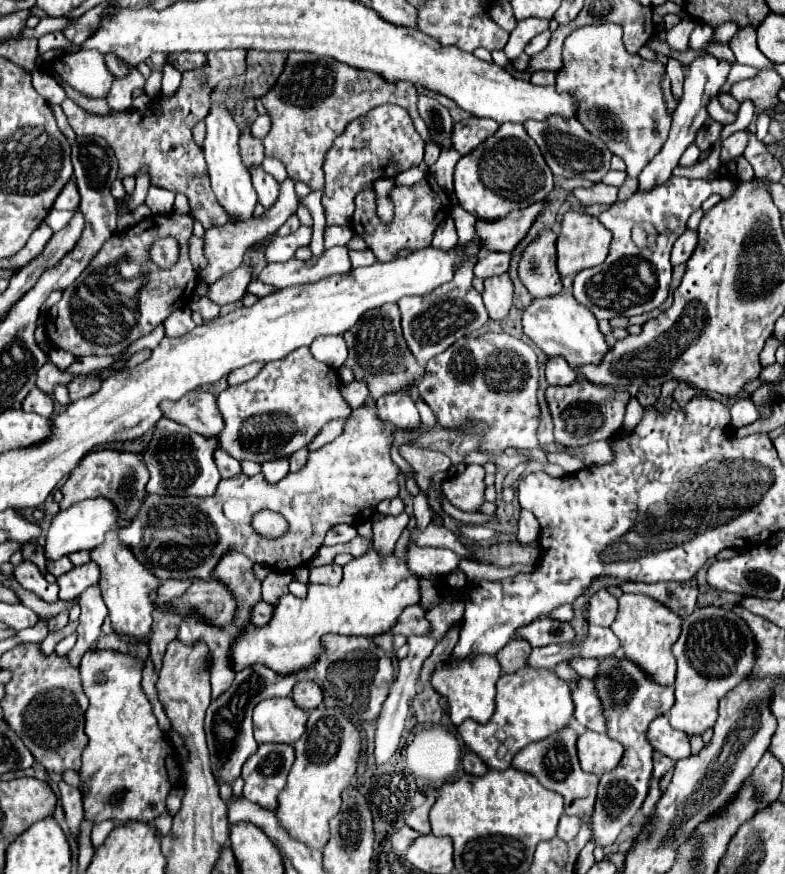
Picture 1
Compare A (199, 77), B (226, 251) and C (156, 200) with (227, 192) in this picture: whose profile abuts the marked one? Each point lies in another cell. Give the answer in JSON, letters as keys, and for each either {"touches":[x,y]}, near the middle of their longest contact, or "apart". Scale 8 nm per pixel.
{"A":{"touches":[212,188]},"B":{"touches":[242,220]},"C":"apart"}

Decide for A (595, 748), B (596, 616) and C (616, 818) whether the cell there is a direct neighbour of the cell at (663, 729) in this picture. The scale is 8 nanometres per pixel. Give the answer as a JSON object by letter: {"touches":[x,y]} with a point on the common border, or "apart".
{"A":"apart","B":"apart","C":{"touches":[648,728]}}

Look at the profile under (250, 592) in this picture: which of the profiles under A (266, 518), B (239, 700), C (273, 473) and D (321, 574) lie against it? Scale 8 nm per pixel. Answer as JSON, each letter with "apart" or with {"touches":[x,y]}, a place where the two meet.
{"A":"apart","B":"apart","C":"apart","D":"apart"}

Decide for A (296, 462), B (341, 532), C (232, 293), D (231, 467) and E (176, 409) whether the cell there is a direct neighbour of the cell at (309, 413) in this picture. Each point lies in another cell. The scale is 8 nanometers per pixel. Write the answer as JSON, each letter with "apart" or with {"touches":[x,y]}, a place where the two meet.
{"A":{"touches":[297,451]},"B":"apart","C":"apart","D":{"touches":[228,453]},"E":{"touches":[221,416]}}

